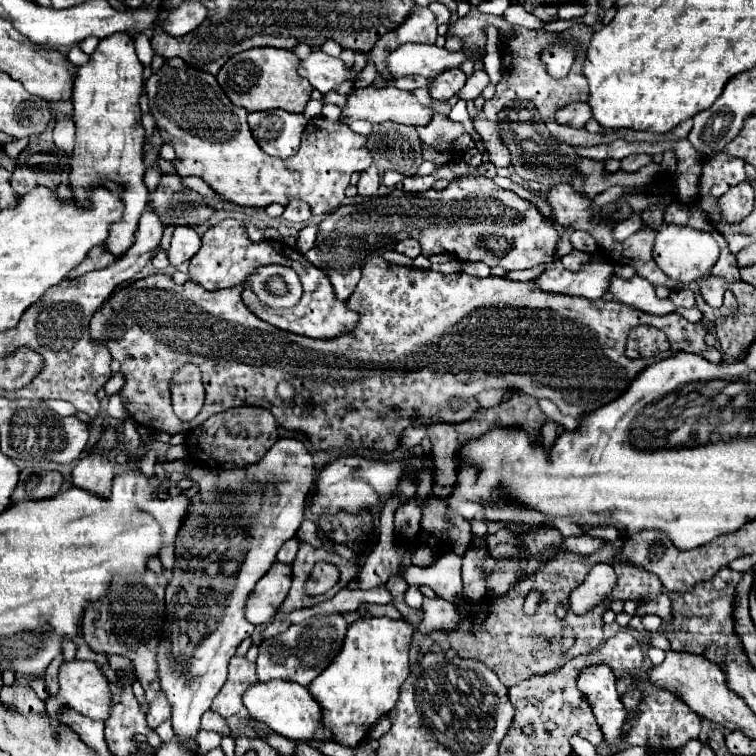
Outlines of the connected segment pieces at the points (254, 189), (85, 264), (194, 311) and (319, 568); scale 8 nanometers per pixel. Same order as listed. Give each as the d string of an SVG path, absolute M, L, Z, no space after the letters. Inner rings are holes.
M182 59L164 61L162 69L146 81L146 93L150 99L150 113L156 119L162 139L176 143L176 145L180 143L180 149L176 149L178 153L174 159L176 173L180 177L196 175L196 177L204 179L218 195L222 195L224 199L228 199L240 207L268 207L272 203L280 203L286 207L292 199L300 199L310 205L312 215L330 213L338 205L344 203L344 199L346 199L344 189L350 185L352 173L362 171L362 169L370 167L370 163L372 163L372 155L366 147L366 137L354 133L342 121L332 123L324 117L316 117L316 119L308 121L308 127L304 129L306 137L302 137L302 143L300 143L300 149L296 155L292 155L288 159L278 159L278 157L266 155L250 133L250 127L246 121L248 113L244 109L238 109L236 105L230 105L230 99L222 93L214 75L192 69Z
M94 247L90 249L90 253L86 255L86 261L82 261L82 265L78 265L76 273L78 275L84 275L88 271L94 271L94 269L104 269L108 265L114 263L114 257L110 253L104 251L104 247Z
M376 257L364 265L356 293L348 299L348 307L358 307L360 321L352 333L336 339L322 341L280 331L278 327L258 319L242 303L240 293L240 287L206 291L194 281L176 285L168 275L150 275L120 289L106 301L104 309L92 317L92 339L108 345L112 359L122 365L120 371L126 377L126 385L120 391L122 403L138 425L144 425L154 433L166 431L176 435L202 425L214 413L242 405L256 405L268 409L280 427L306 433L314 449L332 449L352 443L354 447L388 453L398 447L400 431L406 427L434 423L456 425L468 421L478 409L476 395L486 387L518 389L536 399L550 399L556 403L560 413L582 419L620 397L638 373L652 363L652 359L630 361L624 355L626 337L634 325L664 329L670 341L670 351L662 355L664 359L682 351L700 355L710 363L722 363L720 351L708 349L704 343L708 327L702 321L690 323L678 313L662 317L648 315L618 301L590 301L584 297L546 293L540 291L534 281L510 281L502 277L480 279L466 273L442 275L430 269L394 265ZM184 363L200 367L206 389L206 403L202 411L188 423L180 421L172 413L168 391L172 373ZM280 381L288 381L294 387L292 401L278 397L276 385ZM452 399L460 399L462 405L452 409Z
M318 561L308 578L305 588L308 595L320 595L330 590L339 580L340 572L336 565Z

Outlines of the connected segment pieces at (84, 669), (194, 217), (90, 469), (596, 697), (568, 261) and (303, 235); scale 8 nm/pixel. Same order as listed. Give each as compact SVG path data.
M72 659L60 665L58 673L60 691L58 703L72 707L74 711L104 721L110 715L110 687L96 663Z
M176 173L162 175L156 191L150 193L148 205L166 227L200 227L208 225L212 217L212 207L204 197L188 189Z
M88 455L80 459L72 473L74 487L86 489L88 493L94 493L98 497L110 497L112 479L112 463L106 455Z
M590 665L578 675L578 689L592 707L604 739L610 745L622 741L622 725L626 721L626 709L616 693L614 681L616 677L608 665Z
M572 249L572 251L570 251L568 255L564 255L560 261L562 261L562 265L564 265L566 269L570 269L570 271L578 271L578 269L580 269L582 265L586 265L586 261L590 261L590 259L592 259L592 255Z
M308 225L300 231L300 235L296 239L296 247L298 247L300 253L306 253L306 249L312 249L312 245L316 241L316 233L318 233L316 225Z

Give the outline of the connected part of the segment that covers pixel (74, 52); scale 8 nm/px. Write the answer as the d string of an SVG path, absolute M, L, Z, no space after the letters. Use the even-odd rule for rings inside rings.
M74 45L74 47L68 51L68 59L70 59L70 63L72 63L72 65L82 67L90 57L88 57L86 53L82 53L82 49L80 49L78 45Z

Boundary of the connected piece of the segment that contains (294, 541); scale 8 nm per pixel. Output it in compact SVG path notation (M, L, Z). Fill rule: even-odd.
M292 537L290 541L286 541L286 543L282 545L282 549L278 551L276 559L282 561L282 563L286 563L286 565L292 565L292 561L294 561L294 557L296 557L296 551L298 551L298 537Z

